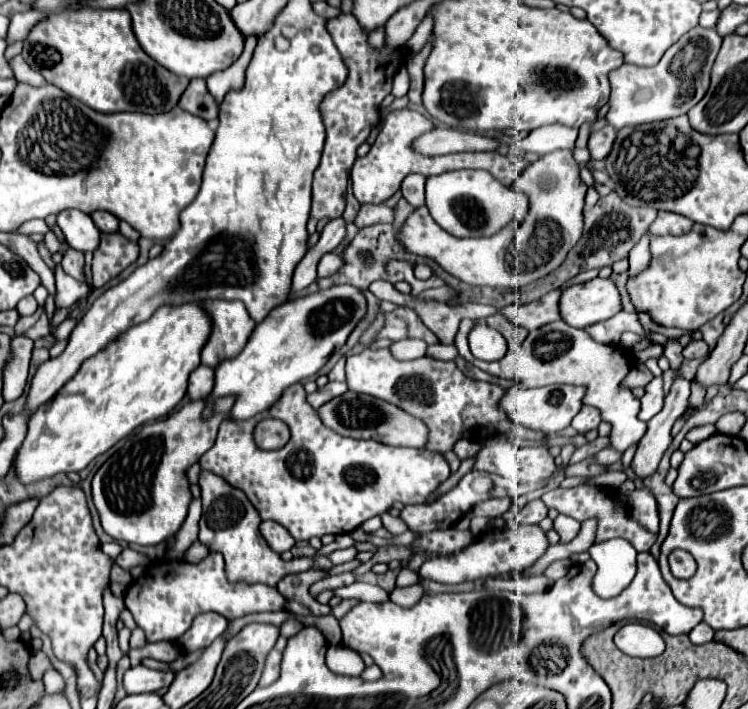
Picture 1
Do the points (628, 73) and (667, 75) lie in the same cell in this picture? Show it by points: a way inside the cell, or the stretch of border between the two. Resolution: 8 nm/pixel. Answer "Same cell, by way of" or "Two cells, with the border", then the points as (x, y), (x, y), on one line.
Same cell, by way of (647, 81)

